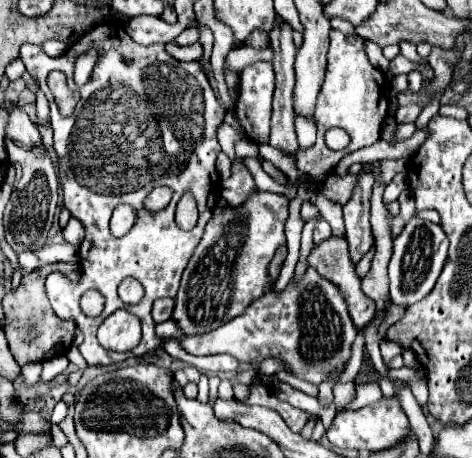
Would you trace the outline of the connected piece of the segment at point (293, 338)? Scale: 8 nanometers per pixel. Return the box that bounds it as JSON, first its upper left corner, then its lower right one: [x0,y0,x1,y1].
[180,268,356,384]

